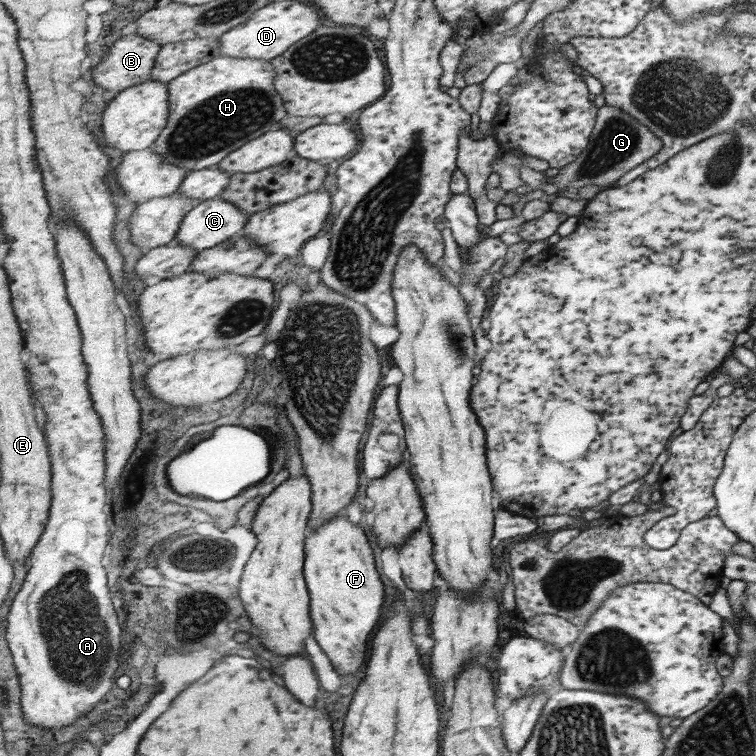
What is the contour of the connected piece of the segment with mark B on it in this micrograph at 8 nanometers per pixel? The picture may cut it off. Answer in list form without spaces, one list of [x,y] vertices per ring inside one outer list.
[[[139,33],[124,35],[117,39],[109,47],[109,51],[100,58],[100,62],[92,70],[92,80],[95,80],[95,83],[104,89],[115,93],[151,81],[153,66],[156,66],[161,48],[163,48],[161,43],[145,35],[139,35]]]

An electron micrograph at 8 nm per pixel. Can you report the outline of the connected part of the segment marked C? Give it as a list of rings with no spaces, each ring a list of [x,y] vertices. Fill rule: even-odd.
[[[216,197],[202,201],[201,205],[189,212],[175,239],[181,245],[201,252],[243,232],[250,218],[236,204]]]

